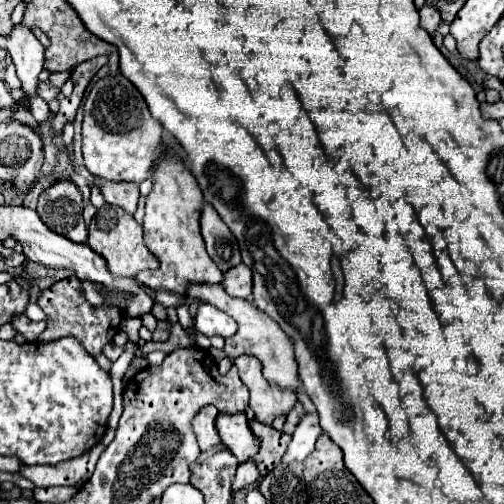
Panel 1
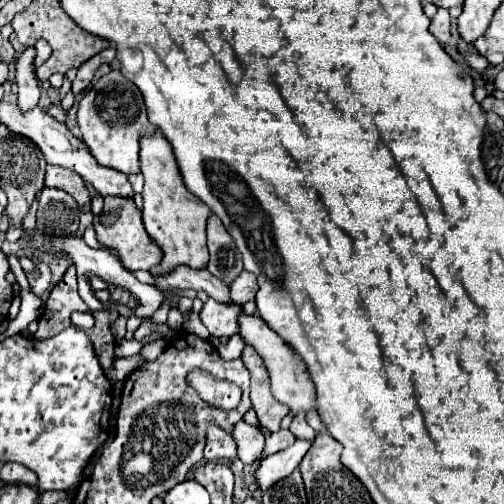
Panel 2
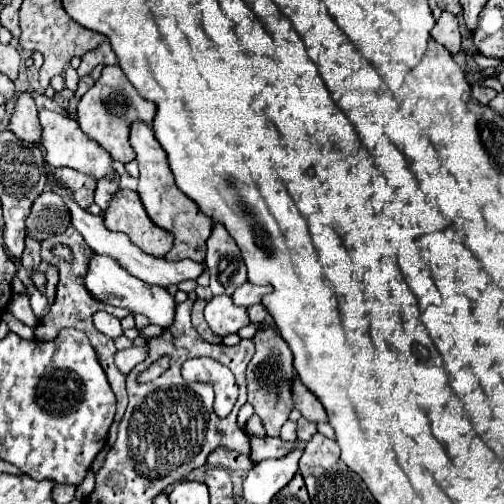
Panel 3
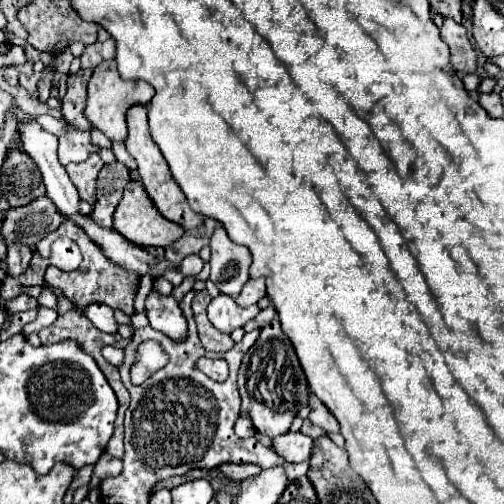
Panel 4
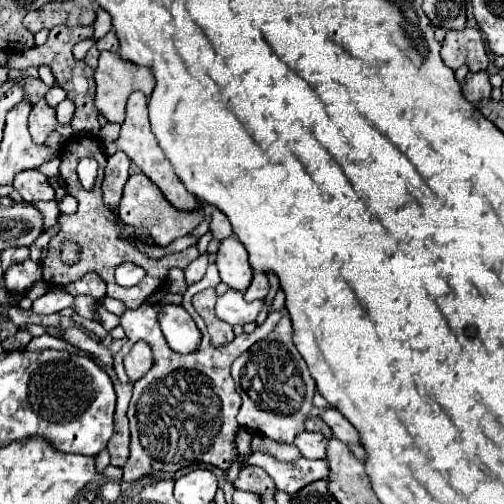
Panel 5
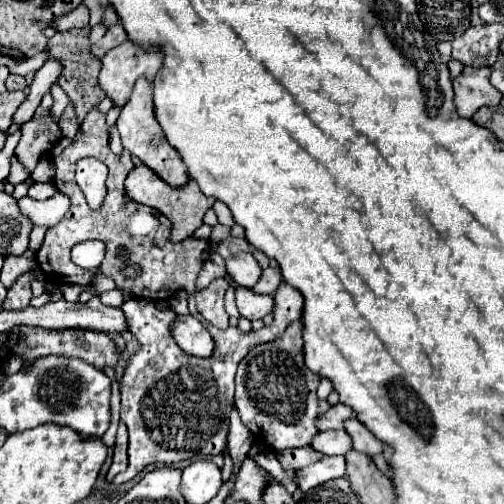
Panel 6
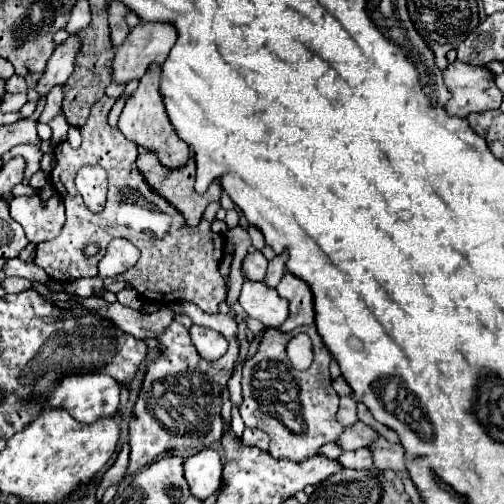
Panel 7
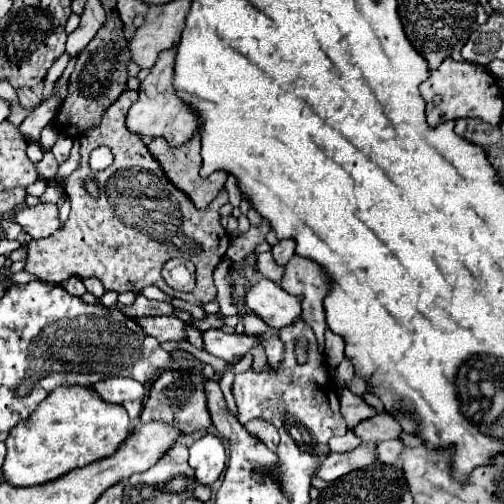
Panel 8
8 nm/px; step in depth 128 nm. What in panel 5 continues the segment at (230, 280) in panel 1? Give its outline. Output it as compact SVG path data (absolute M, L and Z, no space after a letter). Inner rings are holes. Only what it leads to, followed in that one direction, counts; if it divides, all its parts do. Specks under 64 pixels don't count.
M256 272L250 288L244 292L244 298L246 298L248 302L252 302L252 300L256 300L256 298L264 298L264 296L268 294L268 290L270 290L268 276L266 276L264 272Z

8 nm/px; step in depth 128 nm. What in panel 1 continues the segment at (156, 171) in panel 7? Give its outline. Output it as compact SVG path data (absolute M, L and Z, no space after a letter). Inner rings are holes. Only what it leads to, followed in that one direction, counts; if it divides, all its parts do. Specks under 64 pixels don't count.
M104 204L96 212L96 216L92 218L92 222L88 226L88 246L94 252L98 252L100 256L106 258L108 270L114 276L130 276L130 278L134 278L142 270L158 268L156 256L142 242L142 226L134 220L132 214L124 212L124 208L120 208L120 206Z

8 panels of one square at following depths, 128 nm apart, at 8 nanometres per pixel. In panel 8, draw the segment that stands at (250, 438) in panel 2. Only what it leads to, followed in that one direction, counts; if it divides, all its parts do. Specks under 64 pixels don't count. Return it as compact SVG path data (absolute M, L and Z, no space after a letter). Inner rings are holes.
M386 410L376 414L374 418L368 418L364 422L360 422L354 432L362 438L362 442L384 442L384 440L392 440L392 438L400 438L400 434L404 432L400 422L388 414Z

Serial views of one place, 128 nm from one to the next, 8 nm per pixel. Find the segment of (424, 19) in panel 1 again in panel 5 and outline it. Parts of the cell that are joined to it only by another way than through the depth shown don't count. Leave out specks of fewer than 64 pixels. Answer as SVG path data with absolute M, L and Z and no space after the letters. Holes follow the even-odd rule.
M464 28L456 32L446 32L446 40L442 44L442 60L452 70L456 70L462 64L468 64L472 72L486 70L490 60L480 30Z

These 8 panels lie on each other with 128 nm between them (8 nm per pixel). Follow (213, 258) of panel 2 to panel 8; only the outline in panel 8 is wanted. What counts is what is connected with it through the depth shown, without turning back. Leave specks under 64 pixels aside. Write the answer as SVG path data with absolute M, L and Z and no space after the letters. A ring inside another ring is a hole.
M270 252L258 254L256 268L258 268L258 272L260 272L264 278L268 278L268 280L272 280L272 282L280 282L280 280L284 278L284 270L286 270L286 266L280 266L280 264L274 262L274 258L272 258Z

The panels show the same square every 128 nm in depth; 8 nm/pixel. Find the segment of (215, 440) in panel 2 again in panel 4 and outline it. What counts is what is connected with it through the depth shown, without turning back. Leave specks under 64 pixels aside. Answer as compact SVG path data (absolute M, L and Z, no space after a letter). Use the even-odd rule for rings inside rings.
M222 464L220 472L232 482L242 482L244 478L248 478L248 474L260 474L262 468L256 468L254 464Z

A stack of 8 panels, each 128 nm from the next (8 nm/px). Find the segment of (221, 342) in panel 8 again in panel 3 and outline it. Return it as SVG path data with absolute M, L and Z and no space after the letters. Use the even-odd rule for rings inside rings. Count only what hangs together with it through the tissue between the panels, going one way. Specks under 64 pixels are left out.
M94 254L90 268L88 268L88 276L86 276L86 284L88 290L92 290L92 294L98 300L104 300L104 304L112 304L112 306L120 306L120 308L128 308L132 314L144 314L150 324L156 324L160 328L168 328L174 324L174 316L176 316L176 302L174 296L170 296L166 292L166 288L160 286L152 286L146 284L138 278L134 278L132 274L128 274L124 268L120 268L112 258L108 256L98 256Z

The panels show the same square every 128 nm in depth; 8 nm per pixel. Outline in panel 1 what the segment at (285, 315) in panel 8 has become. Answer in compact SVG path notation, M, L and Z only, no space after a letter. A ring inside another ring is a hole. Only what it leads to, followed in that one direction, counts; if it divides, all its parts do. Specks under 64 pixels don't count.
M200 304L196 314L196 328L206 336L228 338L236 332L236 322L212 304Z

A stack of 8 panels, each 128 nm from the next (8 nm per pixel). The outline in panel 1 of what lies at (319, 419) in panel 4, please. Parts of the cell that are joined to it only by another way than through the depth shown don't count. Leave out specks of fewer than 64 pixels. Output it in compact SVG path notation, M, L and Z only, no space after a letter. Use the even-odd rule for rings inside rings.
M204 282L188 284L188 296L198 298L202 302L208 302L208 304L220 308L222 312L230 314L238 322L238 332L226 340L226 346L222 350L210 348L210 354L214 356L214 360L220 360L222 356L230 356L233 364L236 356L252 354L262 362L264 378L268 382L272 382L272 384L276 384L276 386L280 386L284 390L292 390L294 394L302 392L302 380L300 380L300 372L298 372L298 362L294 358L294 342L272 318L264 316L254 304L250 304L250 302L242 300L242 298L232 298L224 290L222 282L218 282L218 284L204 284Z

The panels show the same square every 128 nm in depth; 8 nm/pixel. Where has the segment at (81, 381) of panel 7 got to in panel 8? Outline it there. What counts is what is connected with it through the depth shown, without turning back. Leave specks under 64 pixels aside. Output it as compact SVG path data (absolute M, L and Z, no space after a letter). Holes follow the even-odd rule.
M106 378L98 384L94 384L94 390L100 392L100 396L108 402L126 402L126 400L144 400L146 388L144 384L132 380L132 378Z

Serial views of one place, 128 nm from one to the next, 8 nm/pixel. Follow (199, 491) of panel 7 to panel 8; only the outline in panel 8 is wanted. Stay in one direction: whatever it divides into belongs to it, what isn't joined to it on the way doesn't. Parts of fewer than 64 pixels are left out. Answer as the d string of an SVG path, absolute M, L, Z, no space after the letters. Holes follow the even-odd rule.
M206 434L190 446L188 464L194 468L200 484L212 484L226 466L226 450L222 438L216 434Z

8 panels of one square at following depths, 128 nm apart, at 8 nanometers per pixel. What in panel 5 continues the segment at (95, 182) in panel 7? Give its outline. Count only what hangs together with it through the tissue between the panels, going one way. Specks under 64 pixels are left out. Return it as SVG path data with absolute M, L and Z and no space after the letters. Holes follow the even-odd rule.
M82 158L78 162L78 176L80 176L80 184L86 190L94 190L94 182L90 182L90 168L92 168L92 176L98 174L98 162L94 158Z

